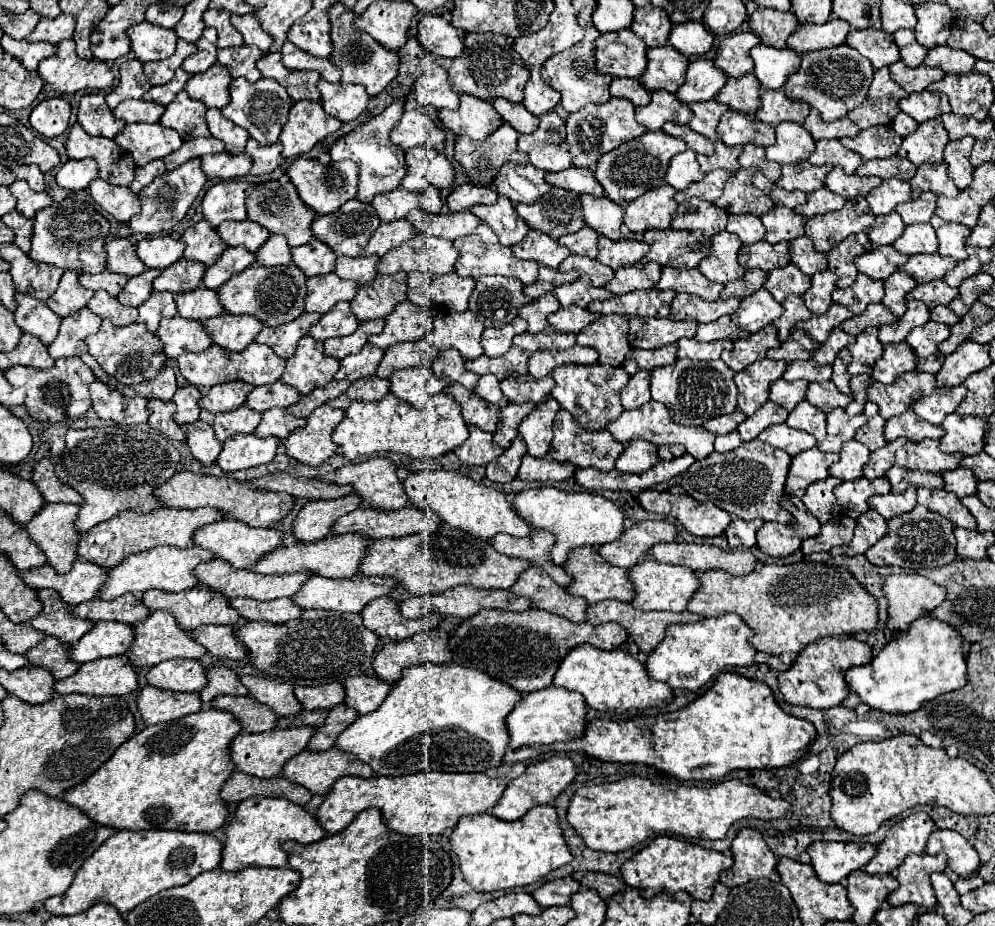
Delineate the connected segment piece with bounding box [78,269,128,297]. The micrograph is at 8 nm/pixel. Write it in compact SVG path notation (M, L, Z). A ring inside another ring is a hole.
M106 269L106 271L102 271L102 273L98 273L98 275L82 273L82 275L80 275L80 279L78 279L78 283L80 283L82 287L92 289L92 291L106 289L112 297L116 297L116 295L122 291L122 287L126 285L126 281L128 281L128 277L122 277L122 275L112 273L112 271L108 271L108 269Z

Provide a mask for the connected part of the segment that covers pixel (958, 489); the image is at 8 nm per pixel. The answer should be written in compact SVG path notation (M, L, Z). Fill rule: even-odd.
M958 467L954 471L944 471L942 479L944 479L944 489L956 493L960 499L966 497L966 495L974 495L976 493L978 479L974 477L974 473L970 469Z

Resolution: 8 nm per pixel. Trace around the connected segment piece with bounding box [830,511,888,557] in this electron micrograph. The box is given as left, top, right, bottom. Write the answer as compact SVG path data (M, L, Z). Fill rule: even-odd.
M866 511L856 519L856 529L854 529L854 539L850 541L850 545L842 545L842 547L834 547L834 551L830 551L832 555L848 555L848 557L856 557L856 555L864 555L878 539L882 539L888 533L888 525L886 521L876 513L876 511Z

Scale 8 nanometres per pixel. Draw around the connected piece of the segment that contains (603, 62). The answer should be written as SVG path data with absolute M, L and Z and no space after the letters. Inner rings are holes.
M630 29L604 33L596 39L594 71L612 77L640 77L646 69L646 49Z

